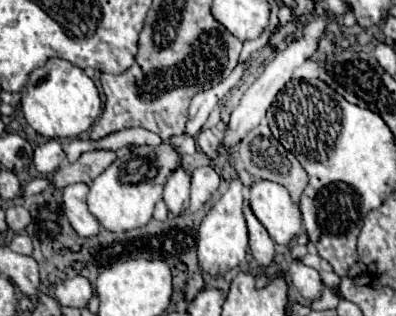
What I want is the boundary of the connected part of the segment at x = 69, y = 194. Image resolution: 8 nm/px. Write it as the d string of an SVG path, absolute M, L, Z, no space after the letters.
M86 183L68 185L62 191L62 201L64 201L62 207L64 207L64 213L66 213L68 221L70 221L70 225L74 227L74 231L80 237L92 237L100 229L100 223L88 211L86 197L88 197L88 185Z

